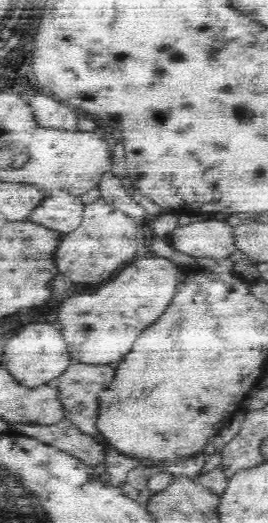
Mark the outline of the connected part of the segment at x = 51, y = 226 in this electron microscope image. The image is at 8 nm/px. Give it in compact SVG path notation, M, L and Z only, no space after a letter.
M48 197L29 214L30 222L44 226L48 230L60 232L60 234L70 234L76 230L82 222L82 208L84 202L81 197Z

